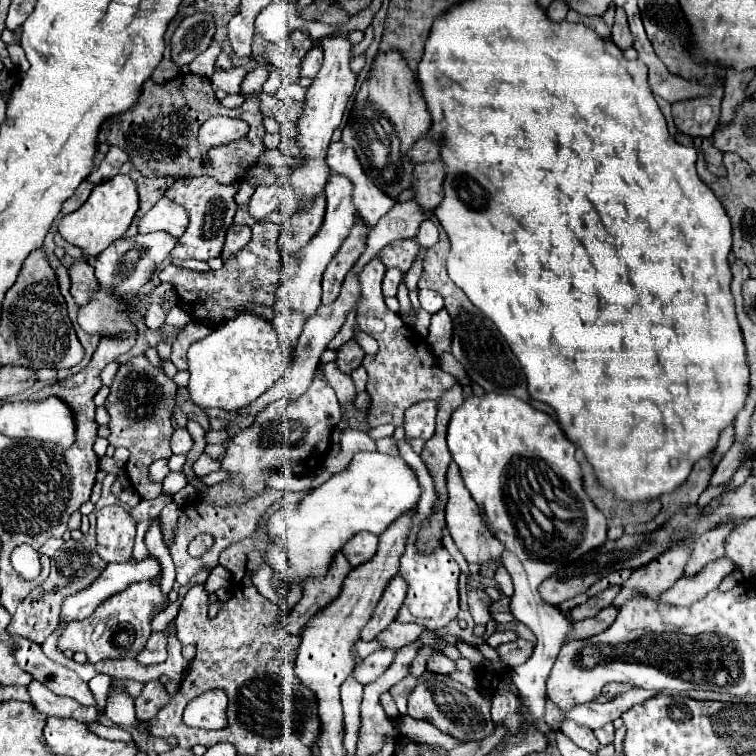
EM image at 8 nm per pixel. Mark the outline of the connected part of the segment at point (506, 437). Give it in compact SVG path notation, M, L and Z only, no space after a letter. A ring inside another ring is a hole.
M485 393L481 397L471 395L465 399L451 415L447 445L487 527L505 543L503 565L515 585L511 613L537 637L531 659L525 665L511 669L511 677L521 693L525 711L535 719L545 719L545 683L559 649L573 631L573 621L553 605L545 603L539 597L537 587L559 567L573 563L587 551L603 545L607 541L607 521L581 487L581 467L575 461L575 445L567 441L551 415L515 395ZM527 491L541 493L547 499L551 517L545 517L531 503ZM533 521L541 529L539 539L531 533Z

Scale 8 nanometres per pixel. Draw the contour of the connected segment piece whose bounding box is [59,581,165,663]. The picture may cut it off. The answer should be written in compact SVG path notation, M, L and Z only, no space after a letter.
M143 581L143 583L133 583L127 587L127 591L113 595L107 599L107 603L101 603L93 615L81 621L71 621L61 639L59 639L59 649L65 651L83 651L87 653L87 659L97 663L105 659L135 659L139 651L143 651L149 635L151 635L151 621L157 609L163 607L163 593L161 587L153 581Z

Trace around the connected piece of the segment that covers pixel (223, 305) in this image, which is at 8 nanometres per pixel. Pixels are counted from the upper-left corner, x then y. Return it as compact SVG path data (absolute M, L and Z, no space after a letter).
M257 221L253 225L253 237L247 243L247 247L243 247L243 251L239 251L231 259L227 259L223 269L199 273L199 271L175 267L169 263L165 269L161 269L159 279L175 283L175 287L179 291L179 299L185 303L179 305L193 320L203 323L203 325L209 325L209 327L217 327L217 325L233 319L235 309L239 309L247 301L263 303L267 307L271 307L275 303L275 299L277 299L275 295L281 285L281 281L279 281L281 253L279 253L277 239L279 239L279 225L275 225L271 221Z

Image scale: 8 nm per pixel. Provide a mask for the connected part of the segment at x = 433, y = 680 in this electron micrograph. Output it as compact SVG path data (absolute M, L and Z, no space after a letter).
M425 671L417 679L417 687L409 693L407 711L413 719L427 719L437 729L447 735L453 735L463 741L481 741L495 731L495 723L489 713L489 703L479 695L479 691L471 691L461 683L455 683L449 675L439 675Z

